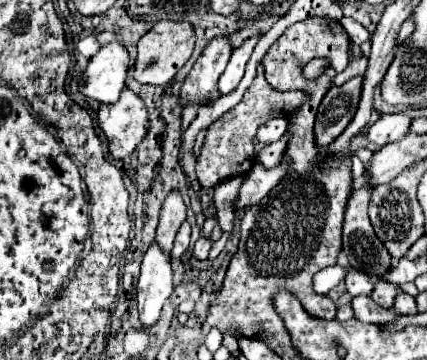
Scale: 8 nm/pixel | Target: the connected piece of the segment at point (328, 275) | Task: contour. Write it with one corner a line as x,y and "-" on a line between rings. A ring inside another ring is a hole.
331,265
331,267
325,267
325,269
321,269
319,273
315,273
313,275
313,289
317,291
317,293
329,293
333,287
337,287
343,279
345,279
345,275
349,273
349,269
347,267
341,267
341,265

